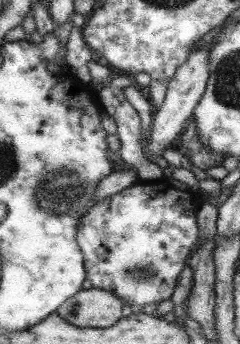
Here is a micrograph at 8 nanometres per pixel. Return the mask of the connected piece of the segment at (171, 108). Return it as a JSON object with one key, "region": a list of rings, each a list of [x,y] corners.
{"region":[[[216,39],[207,46],[196,47],[183,65],[176,70],[175,77],[167,82],[167,92],[165,99],[160,108],[154,111],[152,115],[151,136],[148,138],[148,151],[152,155],[162,156],[164,150],[171,146],[179,133],[186,127],[186,123],[192,118],[192,111],[198,105],[198,101],[202,99],[203,93],[206,91],[208,78],[210,78],[210,65],[208,65],[208,56],[210,56],[210,48],[216,44]]]}

